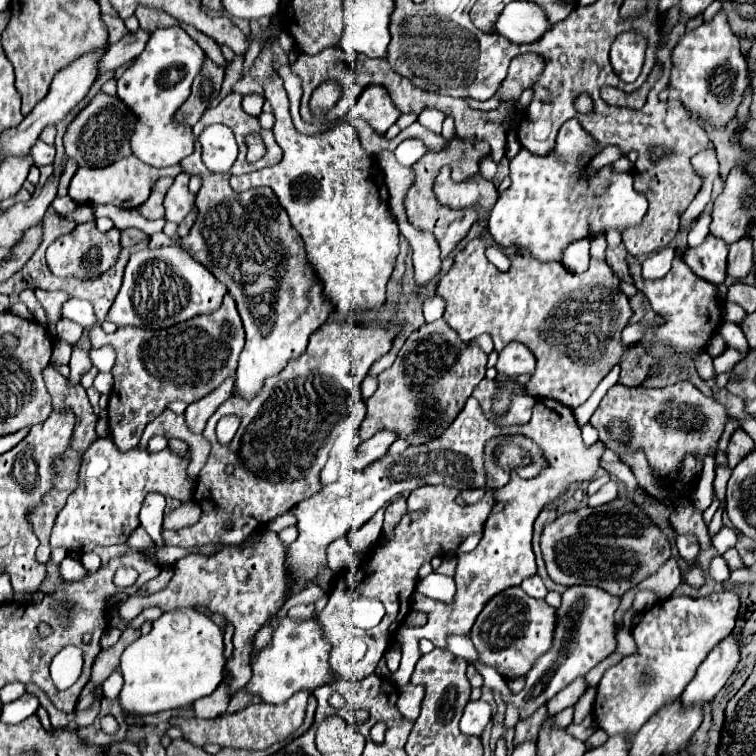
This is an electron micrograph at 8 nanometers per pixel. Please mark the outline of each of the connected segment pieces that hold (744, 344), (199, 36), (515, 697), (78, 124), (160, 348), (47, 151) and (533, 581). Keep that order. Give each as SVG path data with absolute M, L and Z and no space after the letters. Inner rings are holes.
M724 322L722 328L718 328L720 336L728 342L730 348L736 348L738 352L748 352L748 340L746 336L742 334L742 330L738 328L738 324L732 324L732 322Z
M180 24L180 26L202 46L202 50L208 54L208 58L210 58L212 62L216 62L216 64L222 66L222 68L228 68L228 66L230 66L230 62L222 56L220 48L218 48L218 44L214 44L214 40L208 40L202 32L198 32L196 28L192 28L192 26L188 26L188 24Z
M570 586L562 594L562 606L558 606L558 624L556 624L556 636L554 636L554 648L542 656L534 668L526 676L526 686L522 692L514 694L506 680L498 676L492 668L486 668L478 662L476 650L472 646L472 640L460 640L460 636L448 636L446 644L448 650L456 656L462 656L464 660L472 662L476 670L484 676L484 686L490 690L500 692L502 700L506 704L512 704L520 712L520 720L528 720L540 706L544 706L552 696L556 696L560 690L564 690L570 682L584 676L590 668L594 668L600 660L610 656L616 648L616 624L614 624L614 612L620 606L620 598L604 592L596 586Z
M98 92L92 102L76 116L76 120L68 126L64 134L64 148L66 156L74 158L78 166L108 166L126 154L130 154L130 136L134 132L134 112L118 98L118 96L108 96L104 92Z
M228 294L216 312L196 316L172 328L146 330L126 326L118 328L114 334L106 334L102 328L96 328L90 330L90 340L94 348L110 344L116 350L108 424L114 444L120 452L126 452L136 448L146 424L160 416L170 402L182 400L192 404L234 374L238 356L244 348L244 330L236 304Z
M38 140L32 150L30 150L30 156L34 160L36 166L44 166L44 164L52 164L54 162L54 146L48 146L46 142Z
M538 574L524 578L522 590L524 590L528 596L534 596L534 598L544 598L546 592L548 592L546 586L544 586L544 582L542 582L542 578L540 578Z

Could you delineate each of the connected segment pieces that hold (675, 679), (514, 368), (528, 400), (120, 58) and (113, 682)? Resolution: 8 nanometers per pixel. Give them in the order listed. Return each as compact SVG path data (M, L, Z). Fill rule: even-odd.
M726 590L704 598L670 596L646 610L632 630L636 652L610 666L598 684L594 702L598 728L608 736L624 736L630 740L660 708L674 702L684 692L710 650L730 636L738 608L738 596Z
M512 342L500 352L496 370L506 376L520 376L520 374L532 374L536 370L536 356L528 346L522 342Z
M516 396L514 398L514 412L508 412L502 418L502 422L504 424L526 424L532 414L532 404L534 404L532 396Z
M138 30L136 34L126 34L120 42L110 44L106 48L104 56L98 60L98 76L106 74L106 72L114 72L122 64L134 60L142 52L142 48L144 48L144 44L146 44L148 38L150 38L148 32Z
M119 669L115 670L102 684L107 697L118 697L123 686L123 677Z

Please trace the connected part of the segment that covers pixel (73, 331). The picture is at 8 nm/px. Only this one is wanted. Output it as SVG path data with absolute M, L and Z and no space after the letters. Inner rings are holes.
M58 320L56 326L58 326L58 338L60 338L60 340L66 340L68 344L74 344L74 342L82 336L82 332L80 332L80 328L78 328L76 322Z

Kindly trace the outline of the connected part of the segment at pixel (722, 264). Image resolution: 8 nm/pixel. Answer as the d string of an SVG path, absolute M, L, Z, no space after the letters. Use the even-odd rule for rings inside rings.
M708 234L708 238L700 246L688 248L682 258L696 276L700 276L712 284L724 284L726 262L728 262L726 256L728 256L726 242Z

